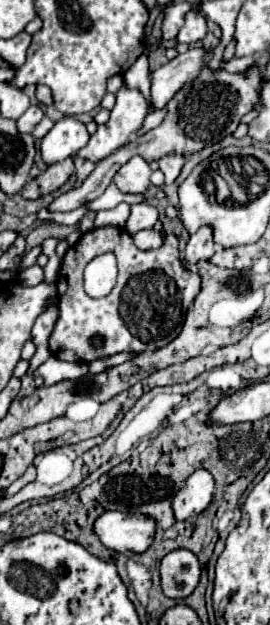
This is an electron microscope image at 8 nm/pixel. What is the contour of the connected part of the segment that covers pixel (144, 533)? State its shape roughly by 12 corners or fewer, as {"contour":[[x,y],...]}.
{"contour":[[104,512],[94,532],[110,550],[142,554],[156,520]]}

